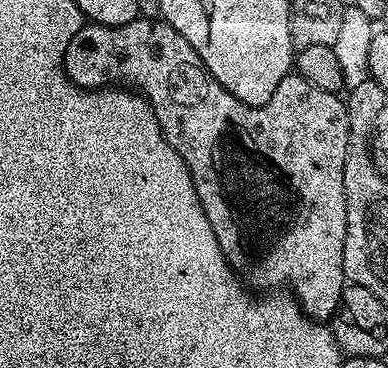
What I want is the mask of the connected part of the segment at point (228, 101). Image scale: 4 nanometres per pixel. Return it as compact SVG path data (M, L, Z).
M139 17L133 19L131 23L125 23L119 27L87 22L80 29L80 33L76 33L76 37L72 37L72 41L68 41L68 49L64 53L64 65L66 66L66 76L78 87L106 89L111 85L121 84L118 83L121 79L135 83L135 85L130 85L146 96L151 109L156 113L156 121L160 125L164 137L188 165L194 188L200 197L200 205L204 209L204 217L208 217L208 225L212 225L212 233L216 233L216 241L220 241L220 249L235 275L245 280L251 288L289 289L301 305L303 315L309 315L311 319L319 321L333 320L342 290L348 286L348 280L344 273L344 237L346 236L344 161L348 153L350 115L346 111L346 103L338 95L328 93L324 89L316 89L316 85L304 81L304 77L291 73L284 77L284 81L280 81L276 93L272 93L272 101L259 107L244 105L244 101L232 97L232 93L228 93L228 89L224 89L220 85L220 81L216 81L216 77L212 77L212 73L208 73L208 69L200 61L196 49L192 49L192 45L188 45L188 41L184 41L184 37L180 37L180 33L176 33L176 29L172 29L169 23L161 18Z

